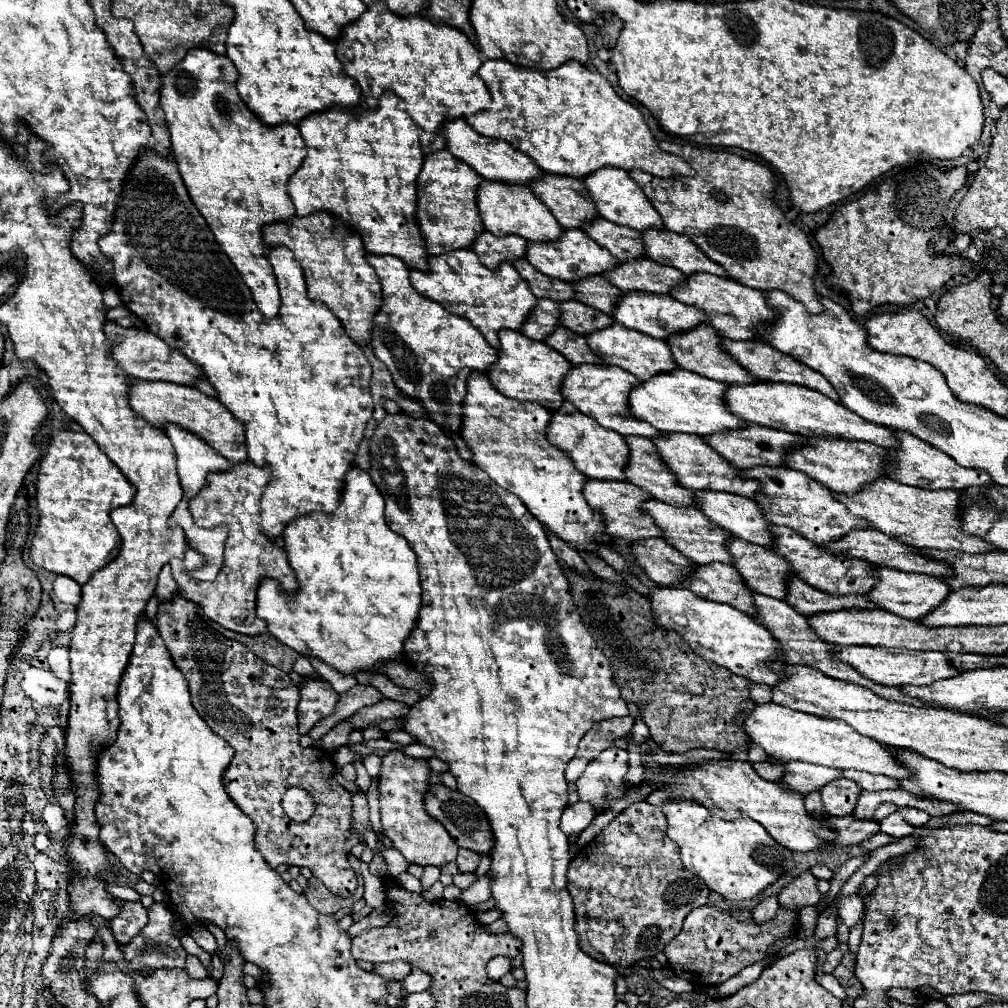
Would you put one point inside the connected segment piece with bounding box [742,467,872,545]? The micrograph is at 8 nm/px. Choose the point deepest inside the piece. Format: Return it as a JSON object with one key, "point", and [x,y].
{"point":[788,497]}

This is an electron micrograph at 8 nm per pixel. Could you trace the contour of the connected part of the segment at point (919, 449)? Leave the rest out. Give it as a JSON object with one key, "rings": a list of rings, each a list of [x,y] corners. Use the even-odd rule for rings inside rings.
{"rings":[[[896,431],[898,439],[900,439],[900,451],[890,451],[896,461],[892,463],[892,471],[888,471],[888,477],[904,483],[904,485],[912,485],[912,487],[922,487],[922,489],[966,489],[966,487],[972,487],[972,485],[978,485],[978,487],[990,487],[992,485],[992,479],[986,471],[980,471],[980,469],[964,469],[960,467],[950,455],[944,455],[942,451],[934,449],[932,445],[928,445],[926,441],[918,439],[916,435],[910,435],[906,431]]]}

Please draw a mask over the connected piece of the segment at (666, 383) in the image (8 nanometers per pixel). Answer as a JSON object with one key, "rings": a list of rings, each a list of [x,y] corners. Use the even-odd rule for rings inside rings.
{"rings":[[[676,369],[666,375],[656,375],[650,381],[642,383],[640,387],[634,387],[634,391],[630,393],[630,409],[636,415],[636,419],[650,423],[664,433],[690,433],[706,437],[720,431],[748,427],[748,421],[730,413],[724,401],[726,389],[728,389],[726,383],[702,377],[692,371]]]}

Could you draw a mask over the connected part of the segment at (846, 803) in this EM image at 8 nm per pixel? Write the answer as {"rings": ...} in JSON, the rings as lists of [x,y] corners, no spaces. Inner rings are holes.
{"rings":[[[836,779],[822,787],[824,813],[832,817],[844,817],[854,813],[856,801],[862,793],[862,787],[850,779]]]}

